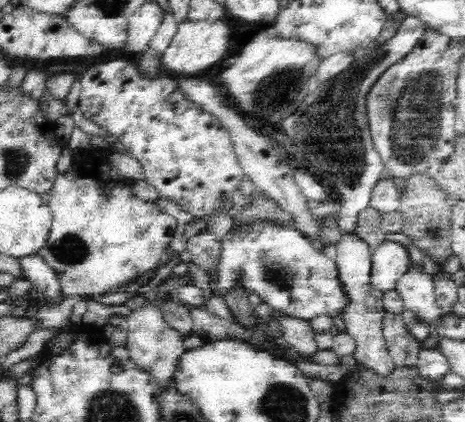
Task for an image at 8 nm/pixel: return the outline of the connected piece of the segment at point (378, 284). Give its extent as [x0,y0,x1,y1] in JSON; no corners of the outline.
[371,240,413,293]

